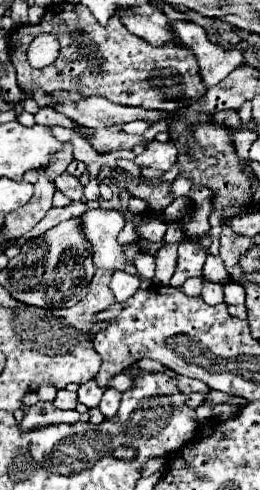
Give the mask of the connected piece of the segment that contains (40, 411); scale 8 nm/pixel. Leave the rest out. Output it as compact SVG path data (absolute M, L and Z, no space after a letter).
M36 403L28 409L28 413L24 415L20 429L22 433L28 433L30 429L38 429L42 425L58 425L58 423L76 423L80 421L80 413L78 411L62 411L62 409L54 409L52 403Z

